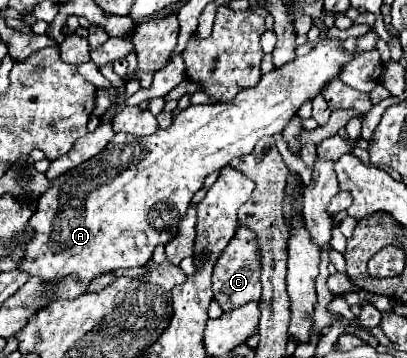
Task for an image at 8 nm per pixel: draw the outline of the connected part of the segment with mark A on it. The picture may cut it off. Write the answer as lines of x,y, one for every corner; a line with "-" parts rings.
369,29
365,35
357,37
357,49
349,53
343,49
343,39
325,37
307,55
295,57
279,69
265,73
255,87
241,89
235,99
213,105
191,105
179,111
173,117
173,123
167,129
159,129
153,137
115,133
113,141
109,141
101,153
51,181
51,187
37,203
35,215
29,219
27,229
33,233
33,237
25,245
25,257
19,261
17,269
29,273
29,277
57,283
73,275
79,281
91,281
97,275
117,271
121,267
145,265
157,245
165,245
177,235
179,221
185,217
191,197
201,189
203,179
209,173
219,171
235,157
251,153
261,137
281,133
305,101
313,101
325,89
325,85
339,77
345,63
349,63
353,57
375,51
379,39
381,37
377,31

